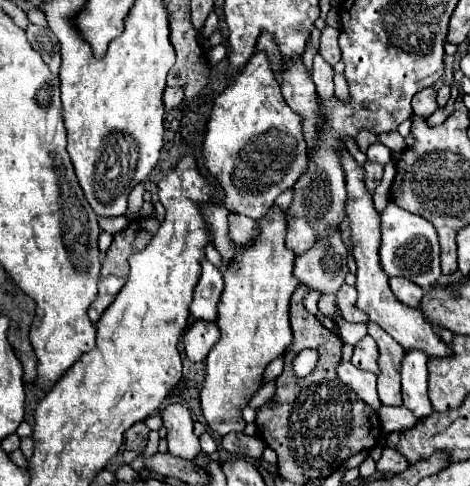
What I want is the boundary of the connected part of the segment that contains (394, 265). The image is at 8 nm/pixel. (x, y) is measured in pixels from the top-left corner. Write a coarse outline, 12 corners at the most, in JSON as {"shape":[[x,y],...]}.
{"shape":[[392,199],[381,211],[379,257],[389,277],[431,289],[439,241],[427,219]]}

